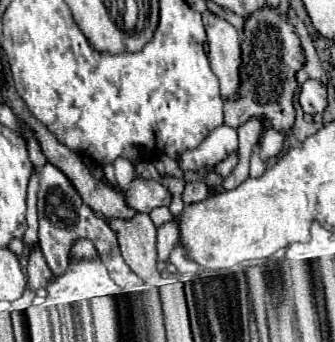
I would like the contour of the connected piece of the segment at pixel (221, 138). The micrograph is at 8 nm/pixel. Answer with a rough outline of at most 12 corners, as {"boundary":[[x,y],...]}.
{"boundary":[[220,125],[196,149],[182,151],[182,171],[216,165],[238,149],[236,129]]}

